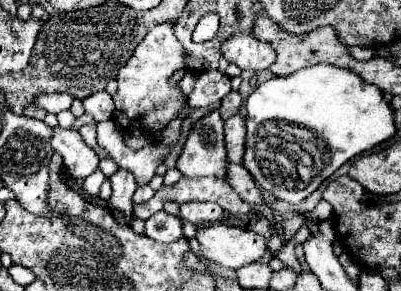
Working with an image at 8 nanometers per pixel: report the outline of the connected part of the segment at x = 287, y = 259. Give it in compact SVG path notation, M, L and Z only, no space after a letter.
M288 241L288 245L284 245L284 249L280 251L280 255L276 255L280 259L280 263L286 267L286 269L292 269L294 273L302 273L302 267L296 259L296 253L294 253L294 243Z

